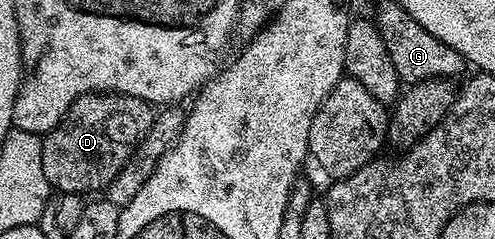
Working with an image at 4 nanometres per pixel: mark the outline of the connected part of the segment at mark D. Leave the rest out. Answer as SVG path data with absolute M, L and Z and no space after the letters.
M120 93L75 99L64 119L44 134L43 175L47 175L50 186L58 194L89 195L92 189L104 190L133 156L141 138L149 134L154 120L154 106L143 99L123 97Z

